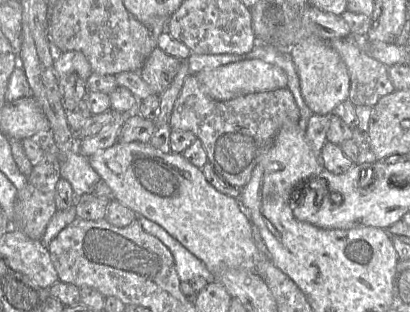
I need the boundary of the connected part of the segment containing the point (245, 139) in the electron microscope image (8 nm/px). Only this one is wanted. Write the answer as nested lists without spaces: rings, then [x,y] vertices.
[[[195,74],[186,77],[174,103],[168,125],[171,129],[191,131],[201,140],[208,162],[232,186],[244,188],[253,169],[271,147],[284,125],[296,125],[300,111],[292,92],[286,87],[272,91],[250,93],[228,101],[207,96]]]

